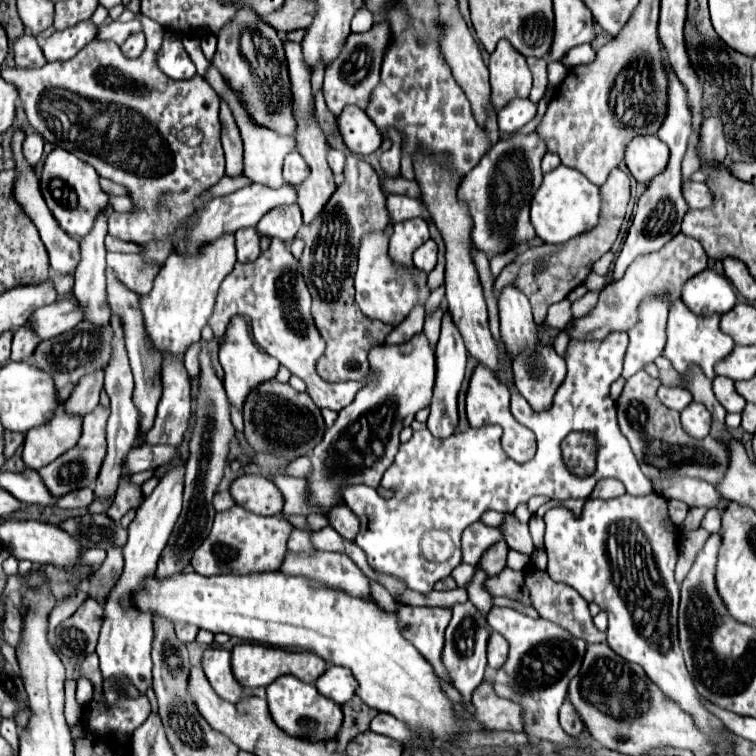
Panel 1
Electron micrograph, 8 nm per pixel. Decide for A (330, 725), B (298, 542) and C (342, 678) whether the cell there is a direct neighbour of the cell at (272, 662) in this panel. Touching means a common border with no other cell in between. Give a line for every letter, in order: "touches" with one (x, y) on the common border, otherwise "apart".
A: touches (293, 676)
B: apart
C: touches (322, 674)

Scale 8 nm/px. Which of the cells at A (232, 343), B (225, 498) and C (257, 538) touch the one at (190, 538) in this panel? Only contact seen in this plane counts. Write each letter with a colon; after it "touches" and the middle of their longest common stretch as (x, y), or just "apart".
A: touches (225, 391)
B: touches (213, 503)
C: touches (204, 538)

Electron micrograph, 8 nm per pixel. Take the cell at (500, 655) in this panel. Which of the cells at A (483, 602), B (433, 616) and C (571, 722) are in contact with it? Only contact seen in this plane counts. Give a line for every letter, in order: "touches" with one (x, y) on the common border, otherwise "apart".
A: apart
B: apart
C: apart

